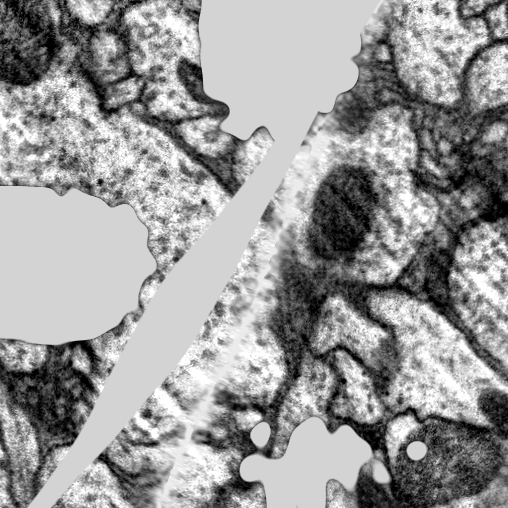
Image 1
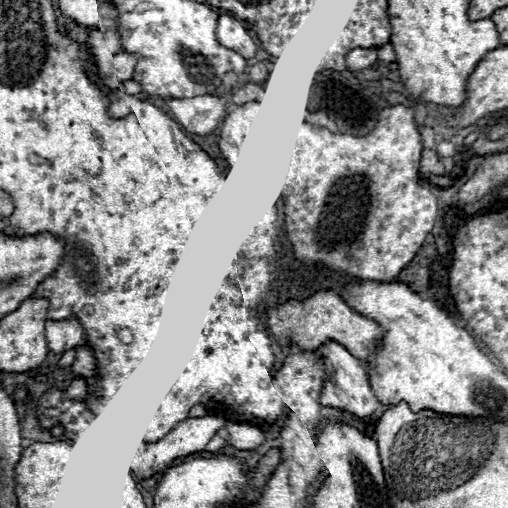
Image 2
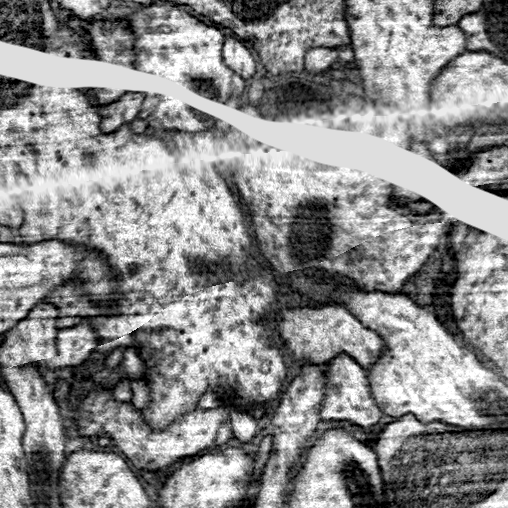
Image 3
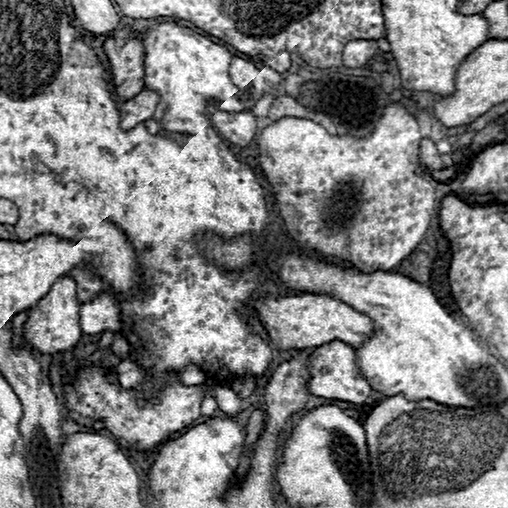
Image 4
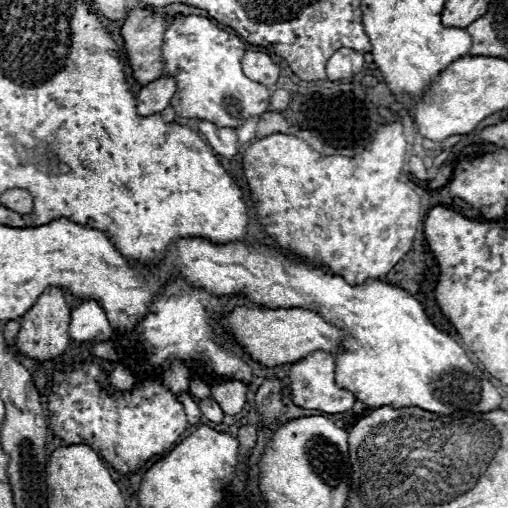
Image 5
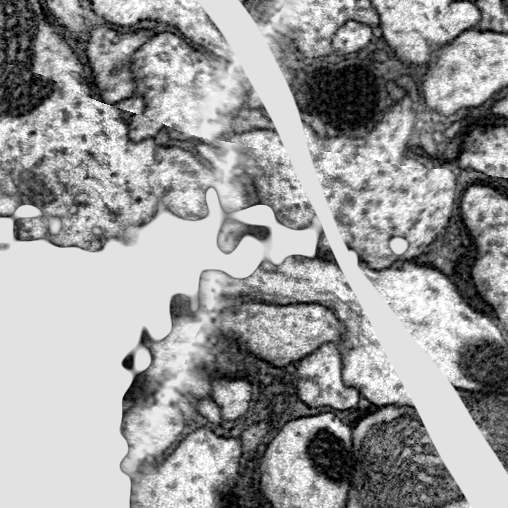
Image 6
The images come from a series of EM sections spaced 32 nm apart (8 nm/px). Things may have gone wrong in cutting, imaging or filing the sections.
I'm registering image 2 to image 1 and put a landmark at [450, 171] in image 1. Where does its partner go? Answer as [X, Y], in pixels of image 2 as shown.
[450, 168]

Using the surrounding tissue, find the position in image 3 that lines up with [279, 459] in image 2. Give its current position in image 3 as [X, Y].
[270, 447]

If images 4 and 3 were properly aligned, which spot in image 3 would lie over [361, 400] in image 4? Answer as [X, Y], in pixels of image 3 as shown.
[368, 421]

